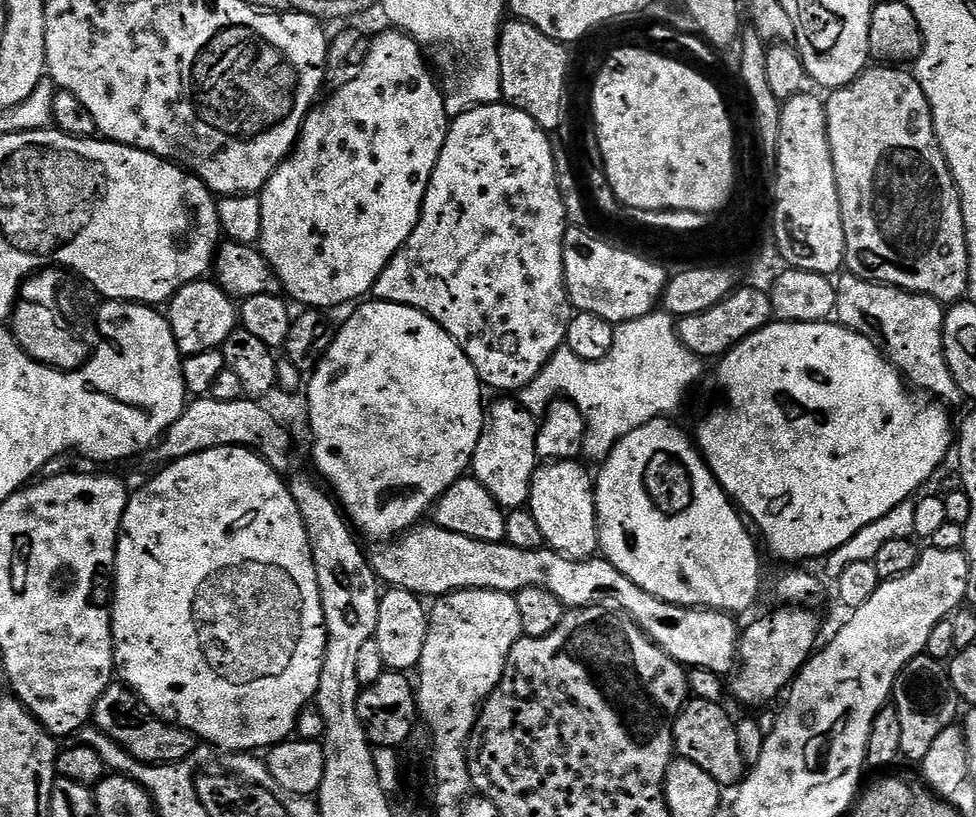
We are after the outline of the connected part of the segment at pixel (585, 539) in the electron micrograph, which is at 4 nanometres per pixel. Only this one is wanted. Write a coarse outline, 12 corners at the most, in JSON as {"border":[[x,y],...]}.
{"border":[[580,460],[539,465],[527,509],[545,545],[600,552],[596,485]]}

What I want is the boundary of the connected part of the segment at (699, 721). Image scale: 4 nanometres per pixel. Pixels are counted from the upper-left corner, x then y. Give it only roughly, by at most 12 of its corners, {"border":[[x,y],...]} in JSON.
{"border":[[689,699],[672,733],[679,759],[721,789],[743,781],[737,721]]}

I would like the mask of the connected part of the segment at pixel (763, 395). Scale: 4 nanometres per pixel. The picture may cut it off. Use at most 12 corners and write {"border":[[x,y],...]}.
{"border":[[839,322],[719,357],[694,443],[780,560],[913,499],[954,420]]}

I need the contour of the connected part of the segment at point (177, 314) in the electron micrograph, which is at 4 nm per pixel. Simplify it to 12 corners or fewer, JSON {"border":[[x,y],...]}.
{"border":[[208,278],[167,301],[184,356],[223,347],[238,308]]}

